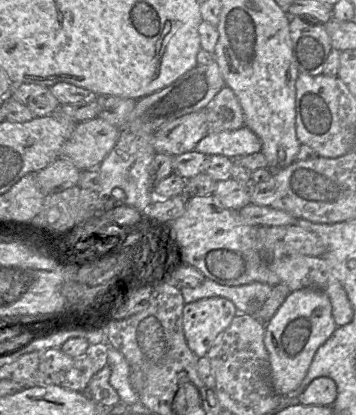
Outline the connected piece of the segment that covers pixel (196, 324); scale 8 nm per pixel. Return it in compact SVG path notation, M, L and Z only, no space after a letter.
M223 297L203 298L185 304L183 330L191 351L198 358L206 356L237 312L234 303Z

